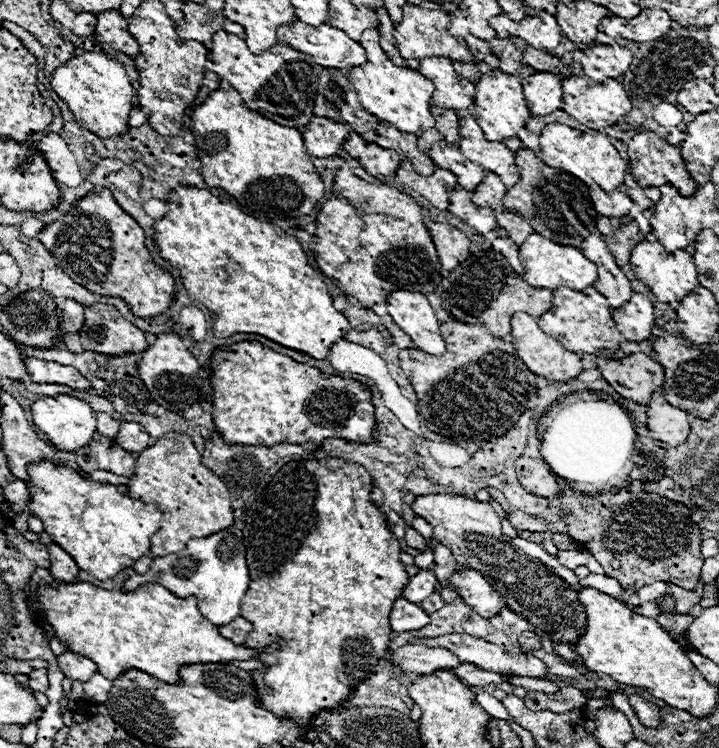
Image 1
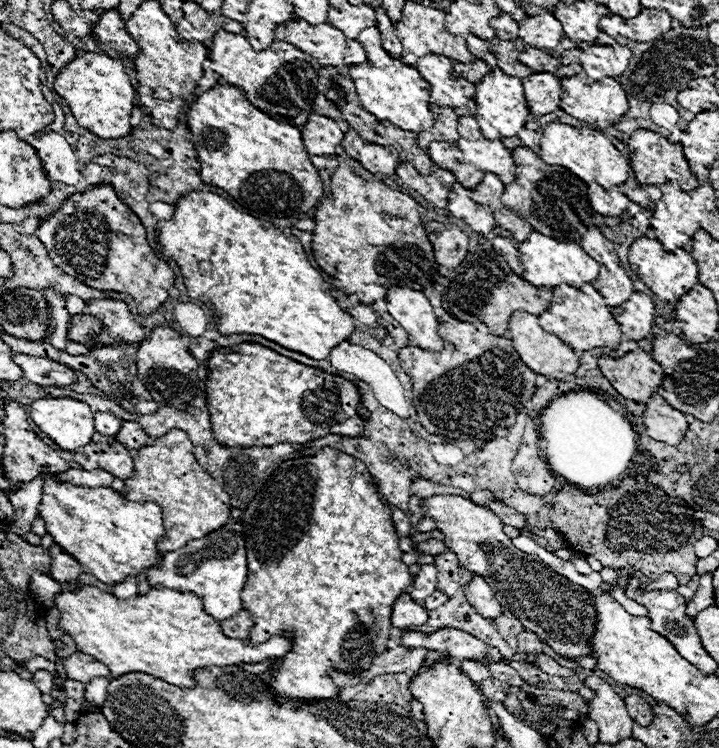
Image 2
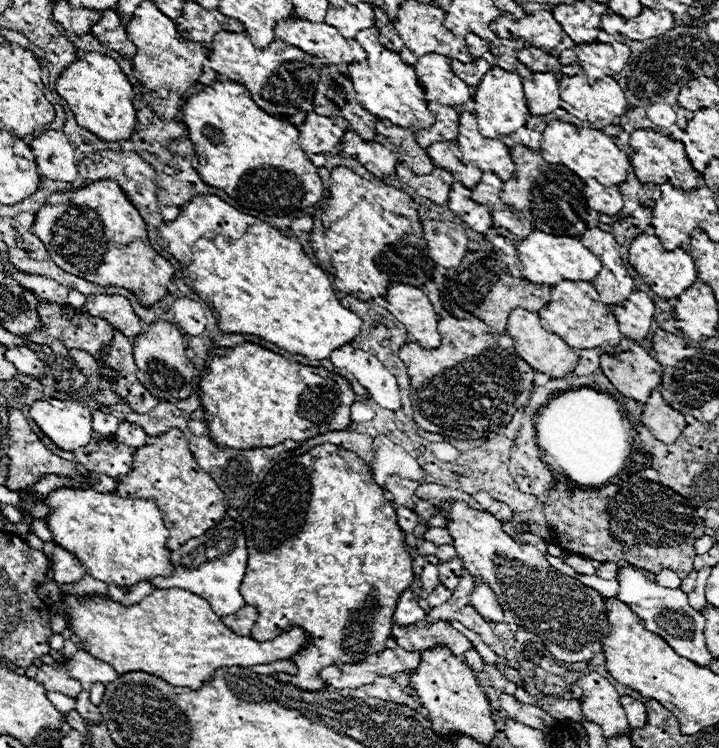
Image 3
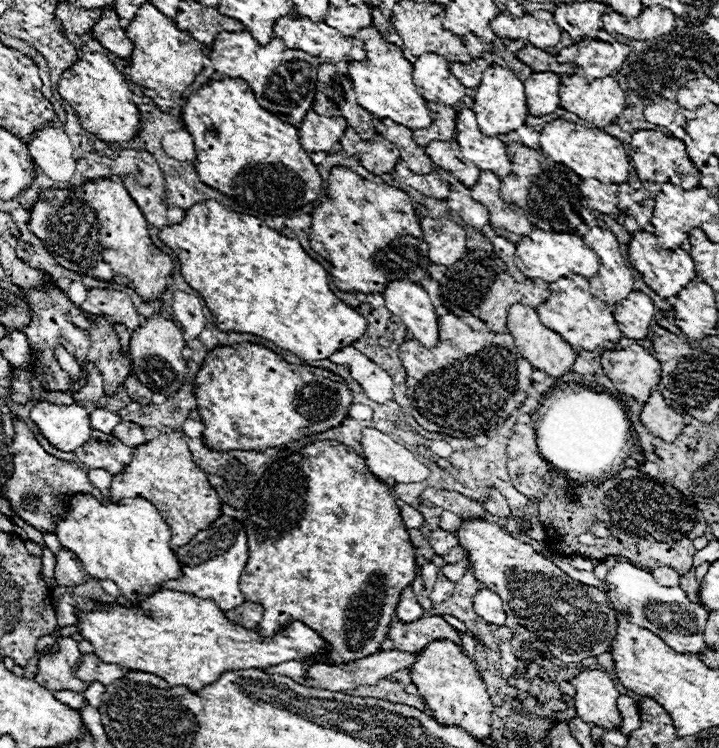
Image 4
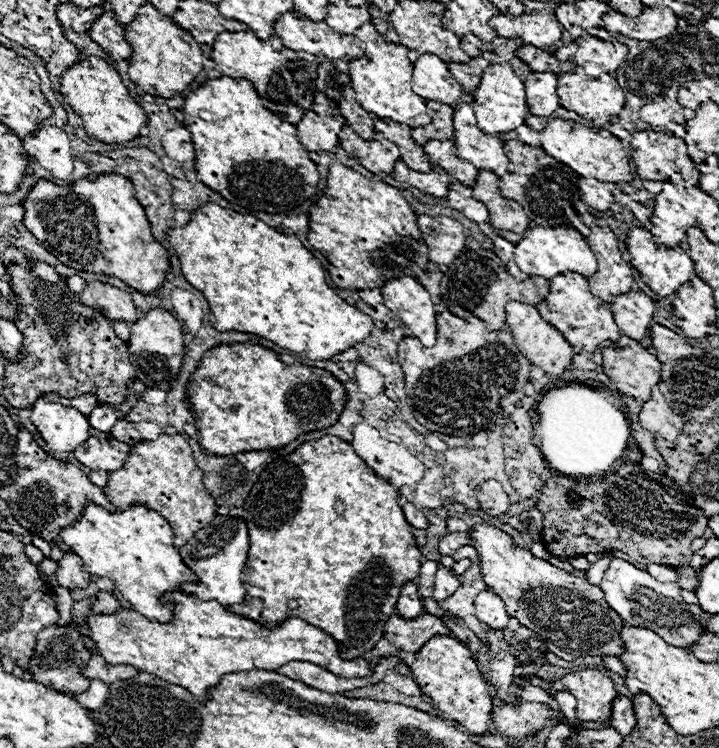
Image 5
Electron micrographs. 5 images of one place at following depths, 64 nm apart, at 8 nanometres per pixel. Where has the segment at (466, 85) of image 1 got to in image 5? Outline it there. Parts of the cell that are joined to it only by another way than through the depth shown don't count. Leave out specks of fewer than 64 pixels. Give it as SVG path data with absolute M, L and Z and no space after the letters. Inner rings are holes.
M422 54L414 62L412 88L426 100L438 100L440 104L454 106L462 96L462 86L452 78L446 62L434 54Z

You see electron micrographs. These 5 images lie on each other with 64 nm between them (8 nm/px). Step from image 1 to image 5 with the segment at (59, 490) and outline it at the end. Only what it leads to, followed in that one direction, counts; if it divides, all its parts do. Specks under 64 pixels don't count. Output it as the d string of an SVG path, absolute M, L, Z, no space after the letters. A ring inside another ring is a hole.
M88 504L82 518L60 530L60 538L84 562L86 572L94 578L104 576L114 582L136 612L148 620L172 620L172 608L158 604L164 592L178 590L180 582L194 582L192 572L182 564L178 550L172 546L170 524L146 504L132 504L128 510L108 512L98 504Z

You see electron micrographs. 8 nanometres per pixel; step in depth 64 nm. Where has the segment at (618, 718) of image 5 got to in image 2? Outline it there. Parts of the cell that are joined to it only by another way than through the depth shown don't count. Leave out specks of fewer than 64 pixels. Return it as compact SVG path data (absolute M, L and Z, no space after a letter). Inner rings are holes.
M636 694L626 696L626 698L624 698L624 704L626 704L626 710L628 710L630 718L636 720L640 726L648 726L648 724L652 724L654 712L652 712L650 704L644 702L640 696L636 696Z

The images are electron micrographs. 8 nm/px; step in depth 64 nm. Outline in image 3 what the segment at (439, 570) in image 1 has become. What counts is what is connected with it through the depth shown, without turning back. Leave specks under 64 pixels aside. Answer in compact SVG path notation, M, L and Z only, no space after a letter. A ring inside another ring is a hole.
M454 558L454 560L448 560L448 562L440 562L438 564L438 570L440 570L440 584L446 586L452 592L454 592L454 588L458 586L460 578L466 572L460 558Z

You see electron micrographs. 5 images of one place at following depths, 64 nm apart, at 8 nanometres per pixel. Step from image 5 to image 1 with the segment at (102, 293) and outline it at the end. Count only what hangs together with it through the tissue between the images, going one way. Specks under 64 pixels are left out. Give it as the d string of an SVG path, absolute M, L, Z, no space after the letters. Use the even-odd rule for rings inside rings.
M96 304L86 308L86 326L92 330L80 330L80 332L88 332L90 336L82 336L82 348L88 352L98 352L104 356L122 356L122 354L138 354L142 356L148 348L146 336L142 330L138 330L134 324L130 324L126 318L120 316L120 312L112 306L106 304Z

